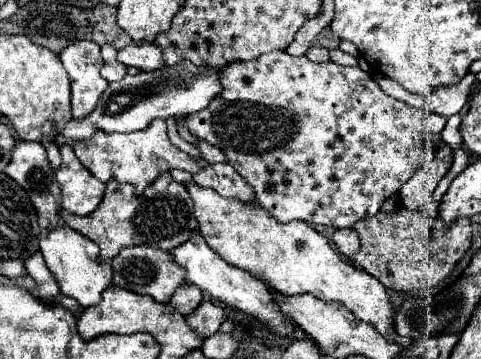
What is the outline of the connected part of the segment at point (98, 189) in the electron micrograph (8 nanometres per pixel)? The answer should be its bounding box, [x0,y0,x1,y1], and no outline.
[55,145,105,215]

